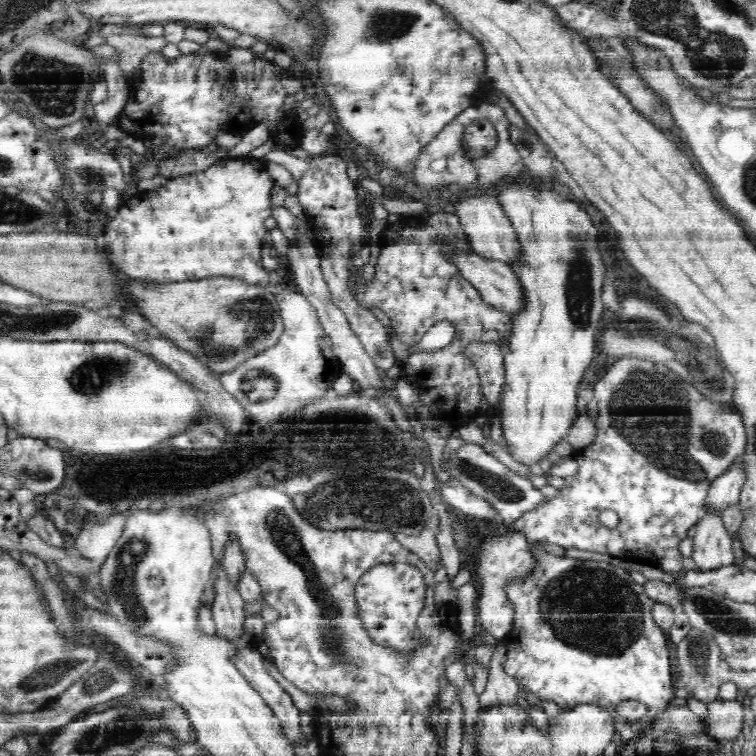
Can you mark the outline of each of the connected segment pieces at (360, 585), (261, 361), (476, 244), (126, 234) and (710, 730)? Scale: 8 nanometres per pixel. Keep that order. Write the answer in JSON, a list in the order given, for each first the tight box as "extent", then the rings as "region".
[{"extent":[355,563,426,653],"region":[[[406,563],[381,564],[372,567],[359,578],[355,586],[355,596],[360,596],[360,608],[364,608],[364,624],[372,628],[372,636],[380,644],[396,644],[404,653],[408,649],[420,648],[416,620],[426,602],[424,575],[416,567]]]},{"extent":[220,290,343,426],"region":[[[279,290],[275,299],[284,322],[284,332],[278,342],[220,378],[222,386],[244,406],[248,414],[252,414],[250,418],[260,426],[270,426],[284,412],[298,410],[316,398],[333,393],[332,386],[343,372],[334,356],[331,338],[322,329],[310,301],[304,295],[288,290]]]},{"extent":[456,194,523,267],"region":[[[474,194],[461,198],[456,204],[456,217],[460,222],[460,227],[467,234],[472,251],[476,252],[486,260],[494,263],[509,264],[510,267],[521,262],[523,258],[523,246],[516,236],[516,230],[512,227],[512,222],[508,219],[497,200],[488,194]]]},{"extent":[100,161,274,286],"region":[[[228,161],[209,165],[207,169],[168,179],[158,190],[140,195],[142,206],[136,206],[135,196],[130,196],[118,208],[118,214],[110,222],[106,234],[100,240],[106,242],[106,250],[114,266],[128,276],[152,276],[152,280],[184,281],[217,276],[242,279],[257,286],[270,284],[268,272],[260,264],[262,238],[268,232],[265,220],[272,214],[272,188],[274,179],[261,162]]]},{"extent":[707,699,744,742],"region":[[[718,699],[708,704],[707,734],[720,742],[734,742],[744,730],[744,708],[740,702]]]}]

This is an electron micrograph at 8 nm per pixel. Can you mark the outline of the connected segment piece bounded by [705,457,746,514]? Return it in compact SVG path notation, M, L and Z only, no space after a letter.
M740 457L739 460L740 462L736 462L727 473L712 481L705 509L714 509L720 511L721 514L721 510L739 502L741 486L746 476L741 466L743 457Z

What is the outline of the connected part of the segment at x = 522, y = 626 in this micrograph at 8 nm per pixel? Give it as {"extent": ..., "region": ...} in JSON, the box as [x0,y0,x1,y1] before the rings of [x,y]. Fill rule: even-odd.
{"extent":[503,544,674,742],"region":[[[541,544],[529,548],[535,558],[535,567],[527,577],[516,577],[507,584],[505,592],[514,607],[513,627],[503,639],[506,642],[506,674],[518,681],[524,691],[534,694],[542,701],[559,705],[562,710],[574,709],[580,704],[594,704],[614,710],[622,702],[632,699],[648,708],[643,719],[624,722],[615,717],[617,733],[623,742],[642,734],[654,720],[656,714],[666,713],[670,698],[674,698],[670,656],[666,648],[666,634],[655,623],[652,609],[657,603],[644,592],[643,585],[636,583],[626,569],[605,561],[581,560],[555,556]]]}

